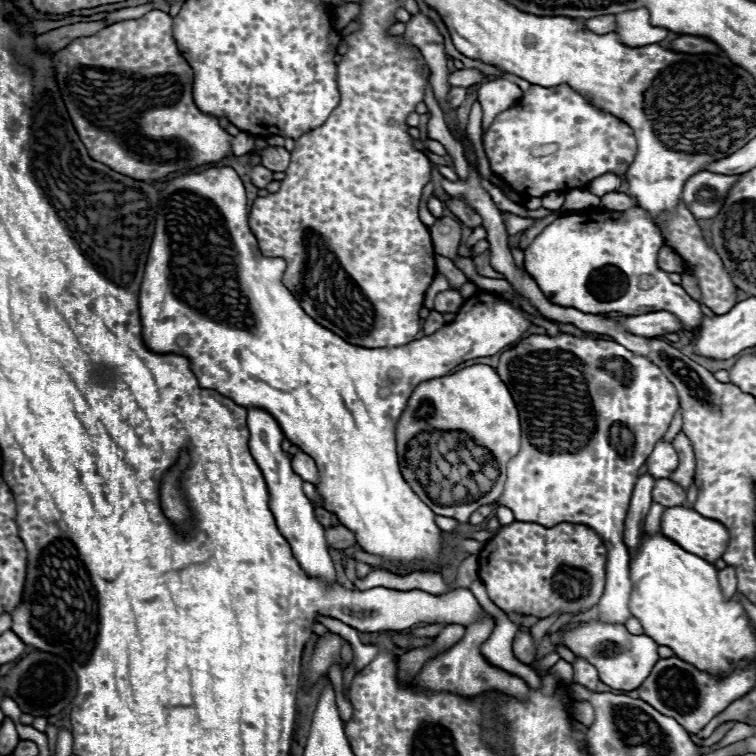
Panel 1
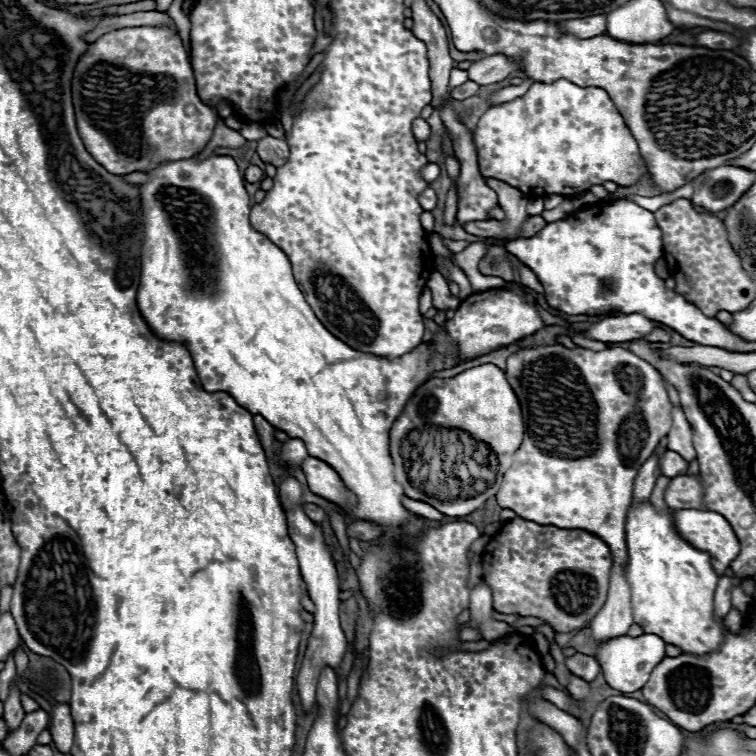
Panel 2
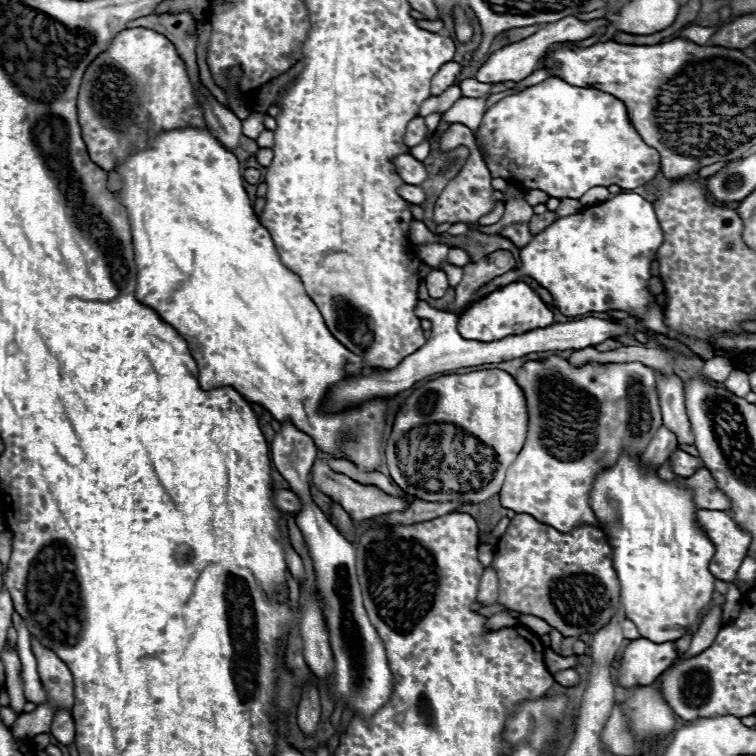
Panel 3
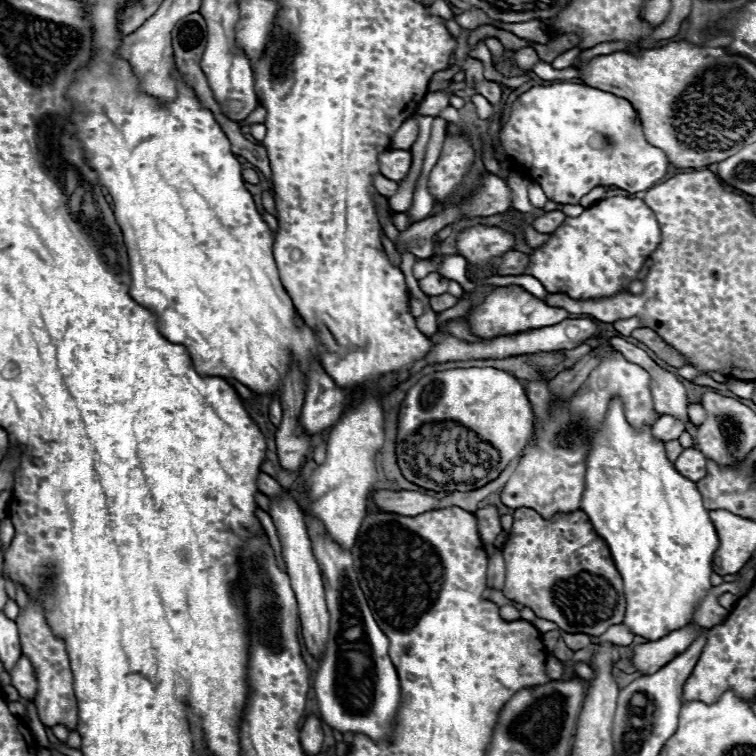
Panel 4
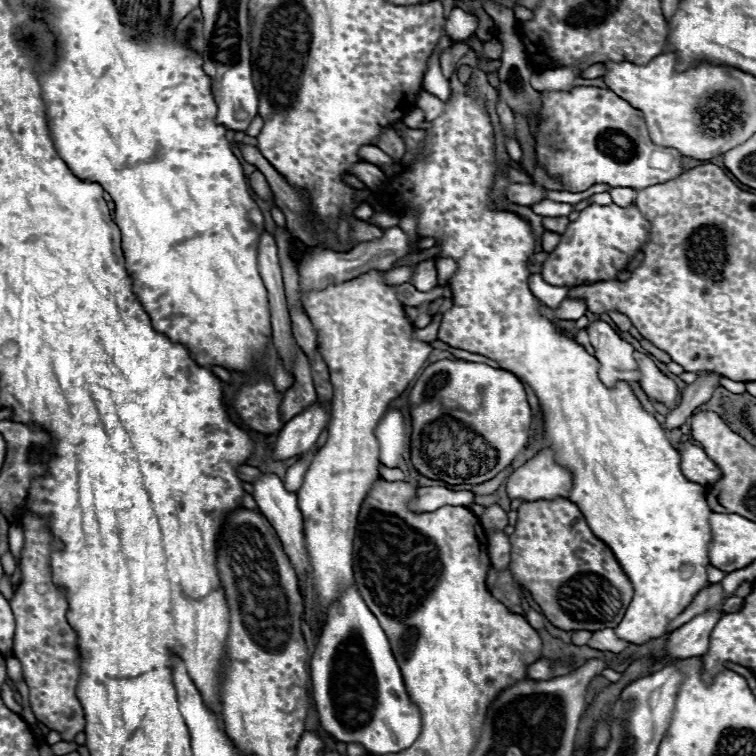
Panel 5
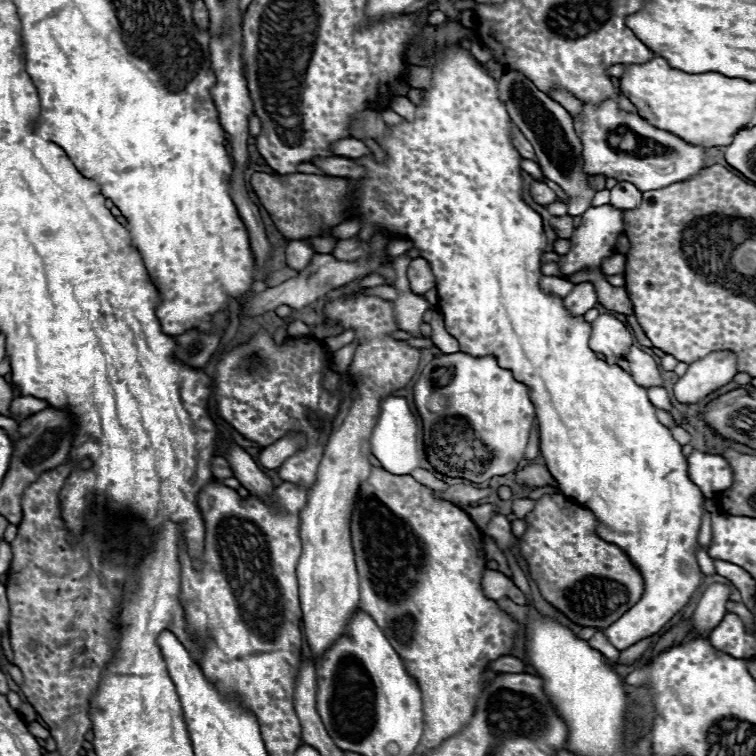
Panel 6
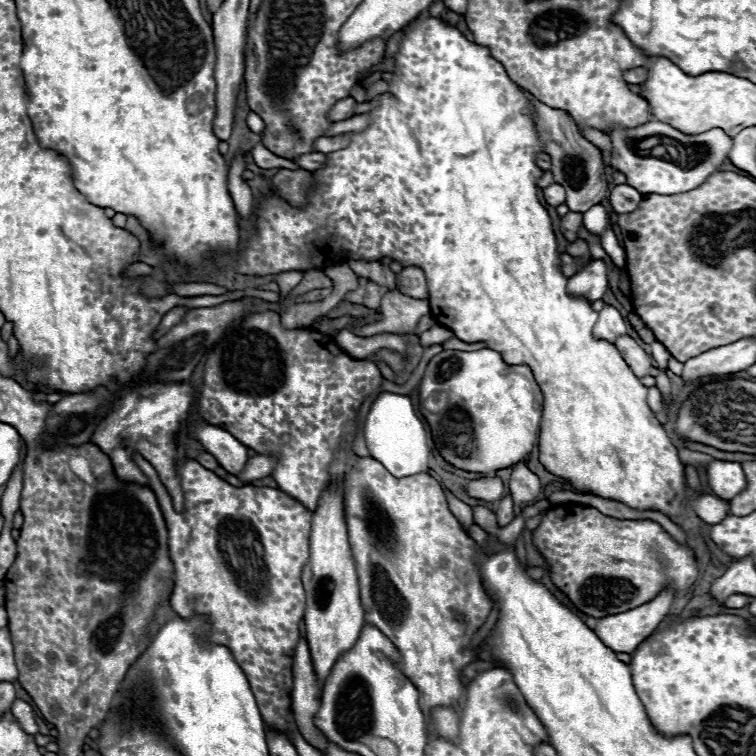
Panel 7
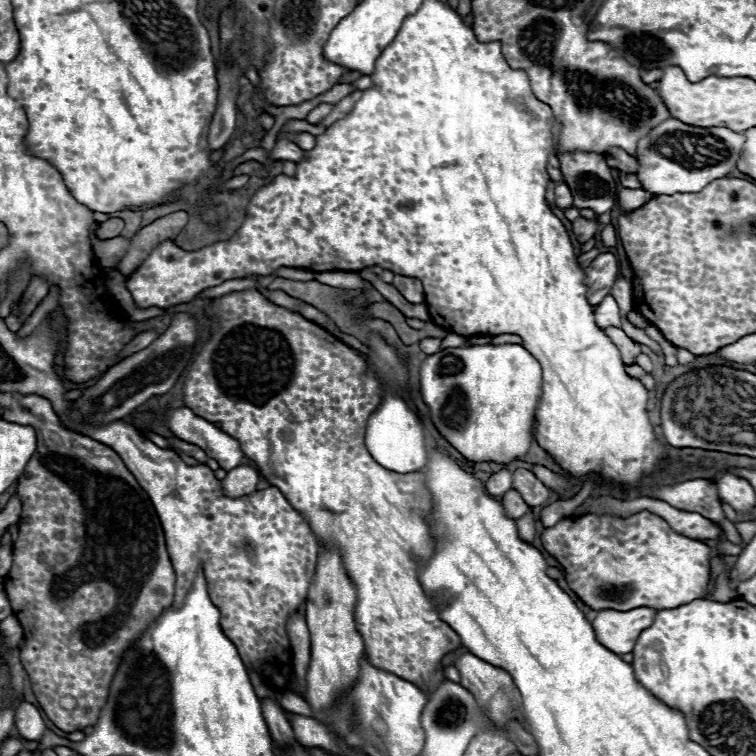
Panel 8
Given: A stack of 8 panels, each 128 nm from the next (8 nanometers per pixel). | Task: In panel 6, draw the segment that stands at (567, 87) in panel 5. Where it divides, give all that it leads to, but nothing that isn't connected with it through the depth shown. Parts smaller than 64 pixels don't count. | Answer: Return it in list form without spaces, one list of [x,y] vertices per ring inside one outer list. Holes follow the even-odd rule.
[[[558,90],[558,92],[554,92],[552,96],[554,96],[554,100],[560,102],[572,116],[578,116],[578,114],[582,112],[582,102],[576,100],[572,94],[568,94],[568,92],[560,92],[560,90]]]

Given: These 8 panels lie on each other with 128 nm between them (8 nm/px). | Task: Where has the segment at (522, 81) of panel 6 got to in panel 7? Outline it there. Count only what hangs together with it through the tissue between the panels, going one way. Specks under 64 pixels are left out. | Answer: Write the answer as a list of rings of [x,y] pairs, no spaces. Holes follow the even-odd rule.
[[[530,96],[536,114],[534,122],[540,134],[540,140],[544,144],[544,152],[552,158],[552,174],[554,182],[560,182],[566,188],[566,204],[572,212],[586,212],[592,206],[600,204],[602,198],[608,194],[608,180],[604,176],[604,160],[602,152],[588,140],[584,140],[572,122],[572,116],[564,110],[556,110],[550,106],[544,106],[534,96]]]

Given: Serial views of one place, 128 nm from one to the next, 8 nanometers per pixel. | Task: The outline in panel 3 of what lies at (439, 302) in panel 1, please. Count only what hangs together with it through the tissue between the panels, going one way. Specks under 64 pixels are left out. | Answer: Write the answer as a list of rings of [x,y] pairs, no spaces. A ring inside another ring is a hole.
[[[434,270],[426,276],[426,286],[432,298],[442,298],[444,292],[448,290],[448,278],[442,270]]]

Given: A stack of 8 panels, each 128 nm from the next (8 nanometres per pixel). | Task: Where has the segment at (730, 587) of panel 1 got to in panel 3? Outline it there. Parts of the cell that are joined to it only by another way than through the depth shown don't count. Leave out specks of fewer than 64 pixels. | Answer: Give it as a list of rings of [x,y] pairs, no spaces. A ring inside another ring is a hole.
[[[718,606],[718,608],[712,608],[712,610],[706,614],[706,618],[702,620],[698,632],[692,636],[690,648],[688,648],[684,654],[680,654],[680,660],[688,660],[688,658],[704,652],[704,650],[714,642],[718,630],[720,630],[720,626],[722,626],[720,616],[722,616],[722,608],[720,608],[720,606]]]

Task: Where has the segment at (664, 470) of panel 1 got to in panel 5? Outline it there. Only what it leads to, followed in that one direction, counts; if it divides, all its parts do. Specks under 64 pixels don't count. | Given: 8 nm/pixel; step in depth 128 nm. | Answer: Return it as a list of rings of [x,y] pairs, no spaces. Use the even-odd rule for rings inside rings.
[[[686,444],[686,450],[682,452],[682,472],[690,482],[702,486],[714,486],[722,478],[720,468],[708,458],[708,454],[692,444]]]

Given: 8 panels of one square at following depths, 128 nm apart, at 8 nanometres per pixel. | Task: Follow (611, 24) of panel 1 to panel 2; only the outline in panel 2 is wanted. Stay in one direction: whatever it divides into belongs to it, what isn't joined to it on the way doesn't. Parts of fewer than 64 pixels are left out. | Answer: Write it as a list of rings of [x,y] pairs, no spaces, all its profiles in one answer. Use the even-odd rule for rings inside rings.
[[[602,14],[598,16],[588,16],[588,18],[576,18],[576,20],[566,20],[558,24],[562,32],[576,36],[576,38],[594,38],[606,32],[606,18]]]

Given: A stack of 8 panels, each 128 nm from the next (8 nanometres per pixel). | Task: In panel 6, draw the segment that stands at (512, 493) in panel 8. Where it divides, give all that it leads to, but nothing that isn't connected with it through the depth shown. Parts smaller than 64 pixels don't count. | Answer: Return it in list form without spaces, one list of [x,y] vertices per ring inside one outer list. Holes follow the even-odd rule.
[[[494,514],[494,518],[490,520],[488,528],[484,530],[484,534],[488,534],[490,538],[494,538],[500,550],[506,550],[506,548],[512,546],[514,540],[516,540],[516,538],[512,536],[510,520],[506,518],[506,514]]]

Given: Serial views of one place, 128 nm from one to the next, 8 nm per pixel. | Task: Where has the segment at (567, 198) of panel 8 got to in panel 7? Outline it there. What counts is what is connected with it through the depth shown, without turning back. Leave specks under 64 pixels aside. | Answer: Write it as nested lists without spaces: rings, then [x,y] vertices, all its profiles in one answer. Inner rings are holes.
[[[552,184],[552,186],[544,188],[544,198],[550,206],[560,206],[566,202],[566,192],[560,184]]]

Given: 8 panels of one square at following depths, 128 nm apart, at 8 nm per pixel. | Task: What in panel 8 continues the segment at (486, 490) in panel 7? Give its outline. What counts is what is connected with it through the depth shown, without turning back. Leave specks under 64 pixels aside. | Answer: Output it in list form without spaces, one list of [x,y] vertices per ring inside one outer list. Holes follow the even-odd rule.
[[[502,468],[500,472],[492,474],[486,482],[486,490],[492,496],[504,496],[504,492],[508,492],[512,488],[512,472],[508,468]]]

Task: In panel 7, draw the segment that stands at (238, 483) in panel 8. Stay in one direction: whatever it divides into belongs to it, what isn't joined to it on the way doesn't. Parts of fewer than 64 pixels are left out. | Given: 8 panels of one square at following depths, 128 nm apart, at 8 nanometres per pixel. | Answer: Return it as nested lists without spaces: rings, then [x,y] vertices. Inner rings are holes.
[[[256,454],[252,456],[246,466],[236,474],[238,480],[242,480],[244,484],[252,484],[254,480],[260,480],[264,476],[270,476],[272,470],[274,470],[274,464],[276,464],[276,458],[268,458],[268,456],[262,456],[262,454]]]

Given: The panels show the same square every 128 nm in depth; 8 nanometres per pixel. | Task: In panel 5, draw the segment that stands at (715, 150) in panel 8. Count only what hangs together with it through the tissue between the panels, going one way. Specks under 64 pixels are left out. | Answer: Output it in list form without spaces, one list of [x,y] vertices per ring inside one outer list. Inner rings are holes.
[[[576,86],[570,92],[542,92],[544,110],[538,114],[532,134],[536,138],[538,162],[548,170],[550,176],[558,178],[566,190],[584,192],[594,184],[626,186],[634,190],[644,190],[654,184],[664,184],[678,178],[684,172],[684,156],[676,148],[664,148],[650,140],[644,118],[640,110],[632,108],[626,100],[616,96],[612,90],[602,90],[594,86]],[[548,136],[548,140],[544,140]],[[670,161],[670,168],[665,163]]]

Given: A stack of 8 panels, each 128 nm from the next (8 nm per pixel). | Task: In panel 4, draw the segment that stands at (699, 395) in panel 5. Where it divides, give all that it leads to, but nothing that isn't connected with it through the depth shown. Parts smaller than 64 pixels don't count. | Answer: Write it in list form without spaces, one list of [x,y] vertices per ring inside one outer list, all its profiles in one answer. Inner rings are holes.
[[[660,416],[654,426],[652,426],[652,434],[654,438],[660,438],[662,442],[668,442],[668,440],[676,440],[680,434],[684,432],[684,422],[674,418],[674,416]]]

